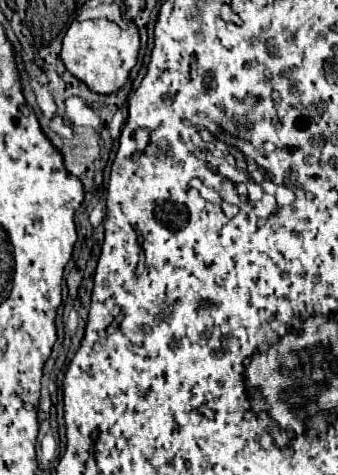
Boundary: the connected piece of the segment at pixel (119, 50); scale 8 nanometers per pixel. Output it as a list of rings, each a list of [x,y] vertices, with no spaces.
[[[105,17],[85,19],[85,21],[75,19],[63,37],[61,59],[71,75],[87,83],[95,93],[109,95],[119,91],[127,83],[129,71],[137,63],[139,47],[141,47],[141,39],[137,25],[131,25],[129,29],[121,29],[117,23]]]

